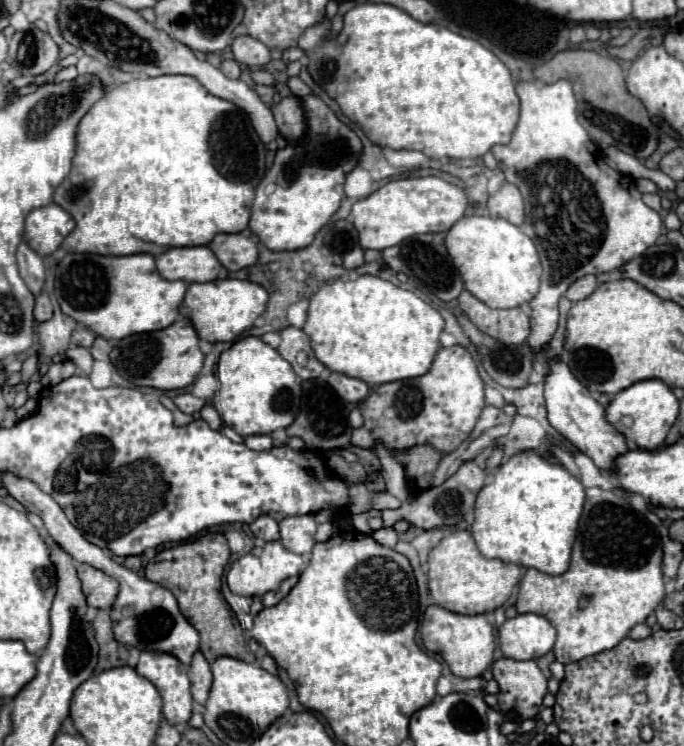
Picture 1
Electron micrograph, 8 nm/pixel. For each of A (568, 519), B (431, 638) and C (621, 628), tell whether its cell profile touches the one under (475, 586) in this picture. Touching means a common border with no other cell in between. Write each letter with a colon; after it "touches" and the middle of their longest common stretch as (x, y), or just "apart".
A: touches (490, 557)
B: touches (456, 612)
C: touches (519, 581)

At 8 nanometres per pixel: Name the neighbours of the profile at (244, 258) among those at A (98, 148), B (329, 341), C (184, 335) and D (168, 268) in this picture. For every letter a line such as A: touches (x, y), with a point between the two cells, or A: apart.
A: touches (227, 233)
B: apart
C: apart
D: touches (215, 256)

